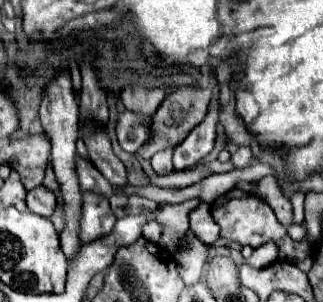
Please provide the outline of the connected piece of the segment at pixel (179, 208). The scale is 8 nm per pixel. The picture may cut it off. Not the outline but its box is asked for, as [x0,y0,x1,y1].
[156,199,202,252]

